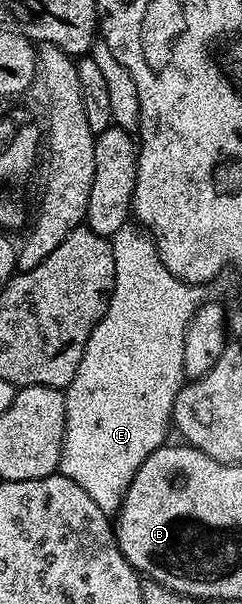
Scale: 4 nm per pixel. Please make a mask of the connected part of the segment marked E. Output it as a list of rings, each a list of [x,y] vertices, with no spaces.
[[[126,226],[120,228],[111,238],[111,243],[113,245],[113,257],[115,258],[115,286],[113,287],[113,293],[103,318],[95,326],[95,330],[91,330],[91,338],[87,338],[85,353],[79,362],[79,370],[75,374],[75,378],[71,381],[68,388],[64,389],[65,437],[61,447],[59,472],[60,475],[71,478],[71,482],[75,482],[75,486],[87,490],[87,495],[95,501],[95,506],[99,506],[99,510],[103,510],[107,514],[116,514],[121,509],[125,492],[131,486],[131,478],[135,478],[139,466],[143,466],[145,459],[156,448],[160,448],[166,443],[165,431],[170,431],[171,428],[173,403],[177,397],[177,391],[180,390],[182,384],[186,383],[187,380],[185,367],[183,366],[183,342],[189,329],[189,323],[193,321],[194,314],[197,313],[198,308],[203,303],[203,297],[201,297],[202,289],[200,287],[187,284],[185,281],[175,278],[175,274],[171,274],[171,270],[167,270],[167,266],[163,266],[163,262],[157,253],[157,248],[153,244],[152,236],[140,227]]]

